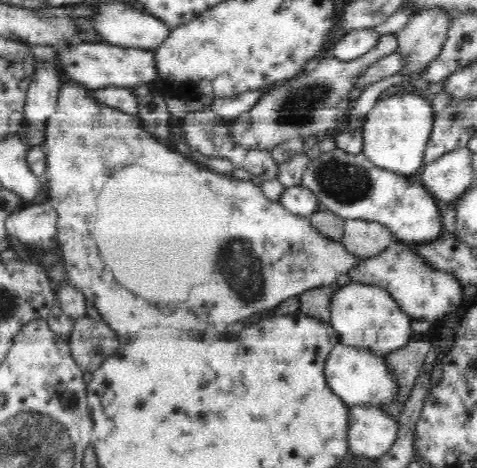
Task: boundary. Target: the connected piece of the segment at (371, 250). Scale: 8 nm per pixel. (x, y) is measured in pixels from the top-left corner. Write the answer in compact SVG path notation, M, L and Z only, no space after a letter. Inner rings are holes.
M346 219L341 242L348 253L364 260L387 251L397 241L384 224L363 219Z

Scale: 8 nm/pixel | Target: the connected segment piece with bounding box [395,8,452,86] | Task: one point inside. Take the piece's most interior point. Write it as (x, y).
(422, 39)

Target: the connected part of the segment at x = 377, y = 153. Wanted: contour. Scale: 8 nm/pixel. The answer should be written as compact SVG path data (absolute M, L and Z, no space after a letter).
M408 92L401 96L378 98L362 126L362 152L378 168L413 177L424 166L425 148L432 132L433 122L434 110L428 96Z

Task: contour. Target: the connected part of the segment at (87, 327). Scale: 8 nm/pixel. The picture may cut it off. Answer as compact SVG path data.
M86 314L74 320L68 336L72 357L84 371L95 371L120 346L116 331L108 323Z

